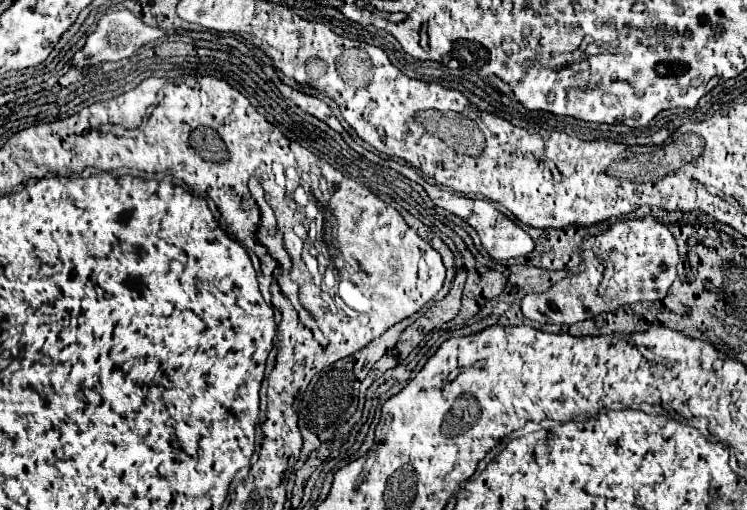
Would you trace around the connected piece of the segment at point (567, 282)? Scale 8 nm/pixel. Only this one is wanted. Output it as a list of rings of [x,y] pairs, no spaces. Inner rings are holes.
[[[644,217],[644,219],[628,219],[628,221],[618,221],[612,223],[612,229],[594,237],[584,239],[584,269],[568,279],[562,279],[554,287],[550,287],[546,293],[536,293],[536,295],[526,295],[522,299],[522,313],[530,321],[538,323],[556,323],[556,325],[572,325],[578,321],[592,319],[600,313],[606,311],[616,311],[622,305],[630,303],[640,303],[640,301],[658,301],[664,299],[672,281],[676,279],[676,265],[678,265],[678,251],[672,233],[654,217]],[[604,271],[610,271],[608,275],[608,287],[602,287]]]

